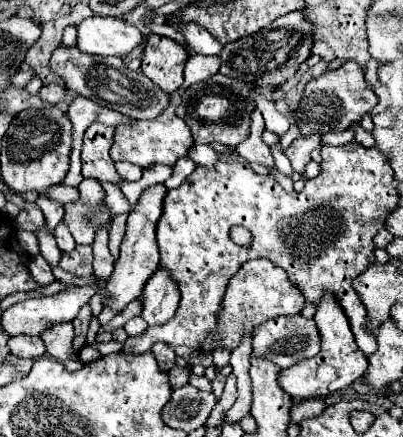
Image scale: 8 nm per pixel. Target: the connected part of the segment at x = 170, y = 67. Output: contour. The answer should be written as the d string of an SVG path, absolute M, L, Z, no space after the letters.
M149 34L149 40L143 48L141 70L149 80L161 86L161 90L173 94L183 84L183 66L187 56L187 50L177 42Z

